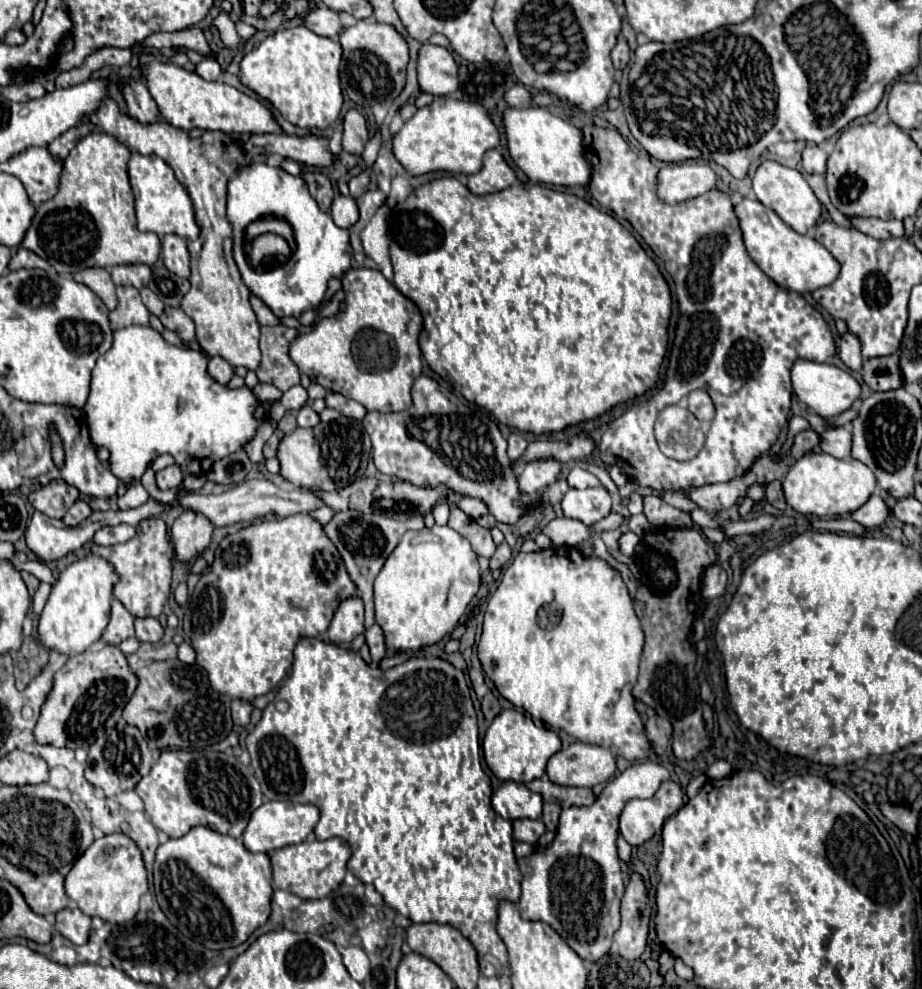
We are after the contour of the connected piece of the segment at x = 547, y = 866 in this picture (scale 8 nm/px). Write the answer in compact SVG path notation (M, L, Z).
M643 761L613 777L593 805L563 809L553 843L537 849L531 857L519 859L523 873L519 911L523 919L549 923L581 959L601 959L611 949L615 933L609 907L625 889L617 855L619 815L629 799L653 797L667 779L669 771L661 763Z

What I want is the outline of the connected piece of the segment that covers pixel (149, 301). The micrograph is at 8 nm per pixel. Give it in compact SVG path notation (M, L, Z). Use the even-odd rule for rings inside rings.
M143 287L143 289L141 289L141 299L143 299L145 307L147 307L153 315L161 315L161 313L163 313L163 303L159 301L159 297L157 297L149 287Z

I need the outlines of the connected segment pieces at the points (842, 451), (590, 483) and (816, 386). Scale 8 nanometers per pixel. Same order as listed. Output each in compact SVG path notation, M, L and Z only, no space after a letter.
M831 429L821 433L819 447L823 453L829 453L837 459L849 459L851 457L851 431L849 429Z
M582 469L571 470L567 480L569 486L576 489L603 486L593 474Z
M797 359L791 369L791 379L793 379L793 393L797 395L797 399L825 419L847 411L861 393L859 383L847 371L843 371L835 365L827 365L827 363Z

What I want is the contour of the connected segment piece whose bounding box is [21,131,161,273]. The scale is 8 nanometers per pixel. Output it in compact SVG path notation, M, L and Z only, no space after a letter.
M93 131L83 137L63 161L57 195L37 207L21 247L49 261L57 273L125 263L153 265L161 253L161 239L155 233L141 233L135 225L135 199L127 173L129 157L131 151L107 133Z

